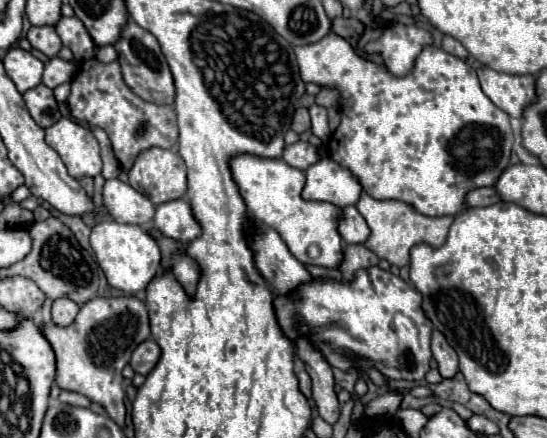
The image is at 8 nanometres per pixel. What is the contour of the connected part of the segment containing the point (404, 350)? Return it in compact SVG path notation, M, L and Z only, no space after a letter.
M371 266L367 270L359 270L353 282L337 282L337 280L321 280L315 278L311 284L303 284L297 294L291 298L275 296L277 320L283 332L295 340L299 334L307 334L311 342L321 348L323 356L331 366L339 370L357 368L361 372L369 368L377 368L383 376L393 380L423 380L429 372L431 364L431 320L423 314L421 294L399 276L381 270L379 266Z

